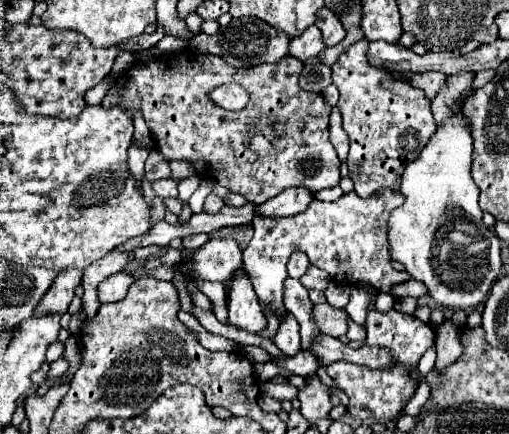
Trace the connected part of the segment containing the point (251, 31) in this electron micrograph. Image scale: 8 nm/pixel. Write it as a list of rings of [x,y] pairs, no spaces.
[[[241,17],[241,19],[231,19],[229,25],[219,27],[219,31],[215,35],[205,35],[199,33],[189,47],[195,53],[209,53],[209,55],[217,55],[221,59],[225,59],[229,65],[237,67],[237,69],[245,69],[245,67],[255,67],[261,63],[277,63],[279,59],[283,59],[289,53],[289,35],[285,35],[283,31],[277,31],[275,27],[267,25],[261,19],[255,17]]]

